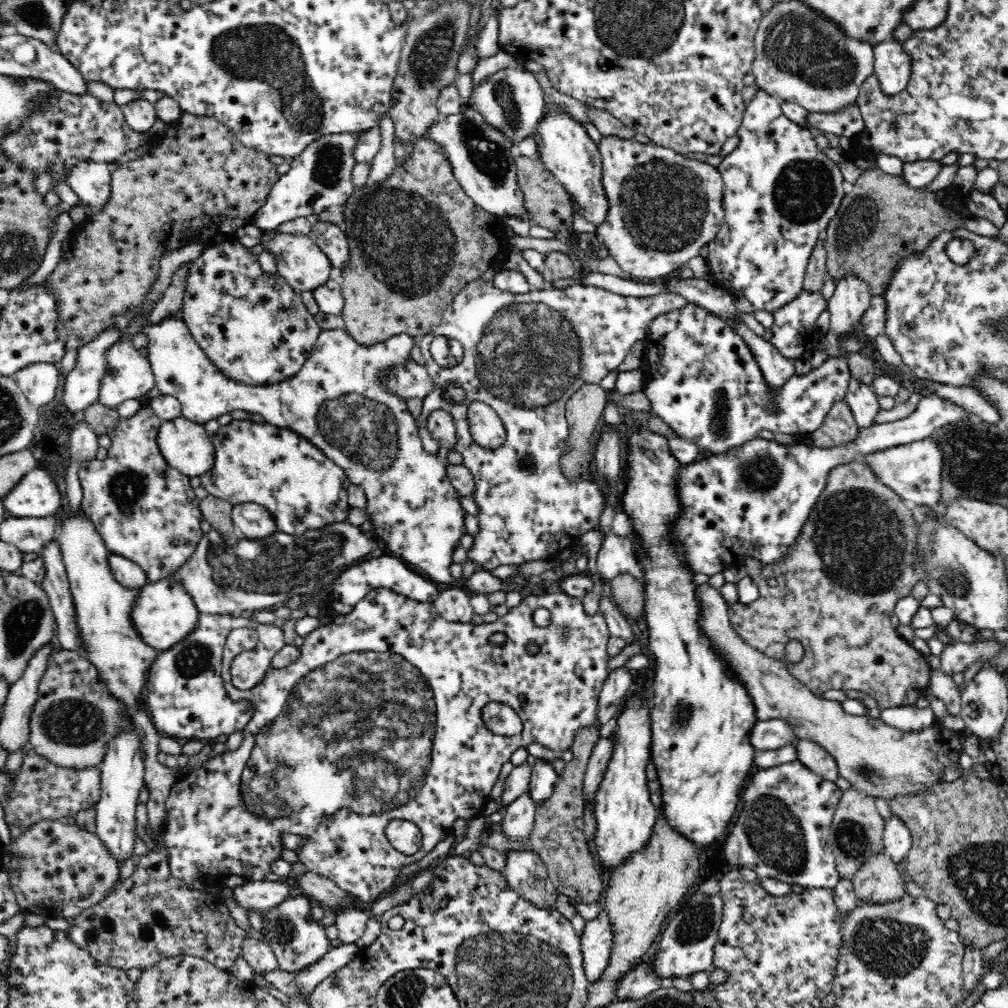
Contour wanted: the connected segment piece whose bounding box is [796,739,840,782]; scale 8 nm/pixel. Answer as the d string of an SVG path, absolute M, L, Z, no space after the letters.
M798 739L796 751L798 751L799 762L817 776L831 782L840 778L836 760L817 743L806 739Z

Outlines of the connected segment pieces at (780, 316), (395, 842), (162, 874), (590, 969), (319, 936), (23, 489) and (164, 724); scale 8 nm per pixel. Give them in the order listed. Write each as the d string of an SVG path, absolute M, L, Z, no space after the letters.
M804 291L797 300L774 310L774 325L771 328L771 343L782 356L793 361L807 359L812 352L810 336L820 332L816 321L827 308L822 293Z
M390 820L385 833L392 846L406 856L416 854L422 848L422 833L418 826L409 820Z
M157 844L157 851L148 850L146 854L132 859L135 866L132 876L123 880L104 900L74 917L72 926L65 930L67 937L78 948L87 950L98 963L125 971L148 968L160 960L178 955L204 958L219 969L230 970L240 955L240 946L247 938L247 931L236 924L224 900L211 893L194 892L189 889L189 883L175 878L169 868L170 857L160 844Z
M602 908L596 918L585 922L580 944L584 973L591 984L596 984L612 956L612 923L608 911Z
M292 895L284 902L281 902L276 907L270 909L264 918L264 927L261 930L264 934L263 940L268 943L276 959L278 959L278 966L280 969L288 972L296 972L302 968L308 968L312 964L316 964L316 960L320 960L322 956L330 948L330 939L326 937L324 931L325 925L320 920L315 920L312 917L313 901L305 896Z
M48 467L33 468L4 498L4 508L18 518L46 518L62 513L62 492Z
M200 614L194 632L184 636L172 648L159 651L156 660L148 668L144 705L162 735L176 740L211 740L243 731L247 727L255 706L245 698L238 702L228 698L221 675L225 640L232 630L238 628L257 631L260 644L266 646L266 656L276 656L287 645L282 627L274 624L261 624L254 619L226 614Z

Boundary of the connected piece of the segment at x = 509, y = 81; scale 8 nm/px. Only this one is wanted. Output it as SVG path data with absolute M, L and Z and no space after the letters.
M518 66L500 69L478 83L473 88L468 103L482 114L483 119L492 128L507 136L514 146L524 138L530 137L530 132L536 128L536 122L545 114L544 95L540 83L534 73Z

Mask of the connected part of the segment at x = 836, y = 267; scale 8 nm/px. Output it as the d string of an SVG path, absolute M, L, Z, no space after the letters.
M876 164L860 174L850 192L847 192L840 204L839 211L833 216L824 233L824 248L827 255L827 273L834 285L842 278L853 275L868 284L872 297L886 293L897 267L907 257L924 252L930 242L942 232L950 232L956 228L965 228L966 220L974 218L964 203L964 196L970 192L962 192L956 187L945 188L936 192L926 191L926 187L908 186L902 176L892 176L880 170Z

